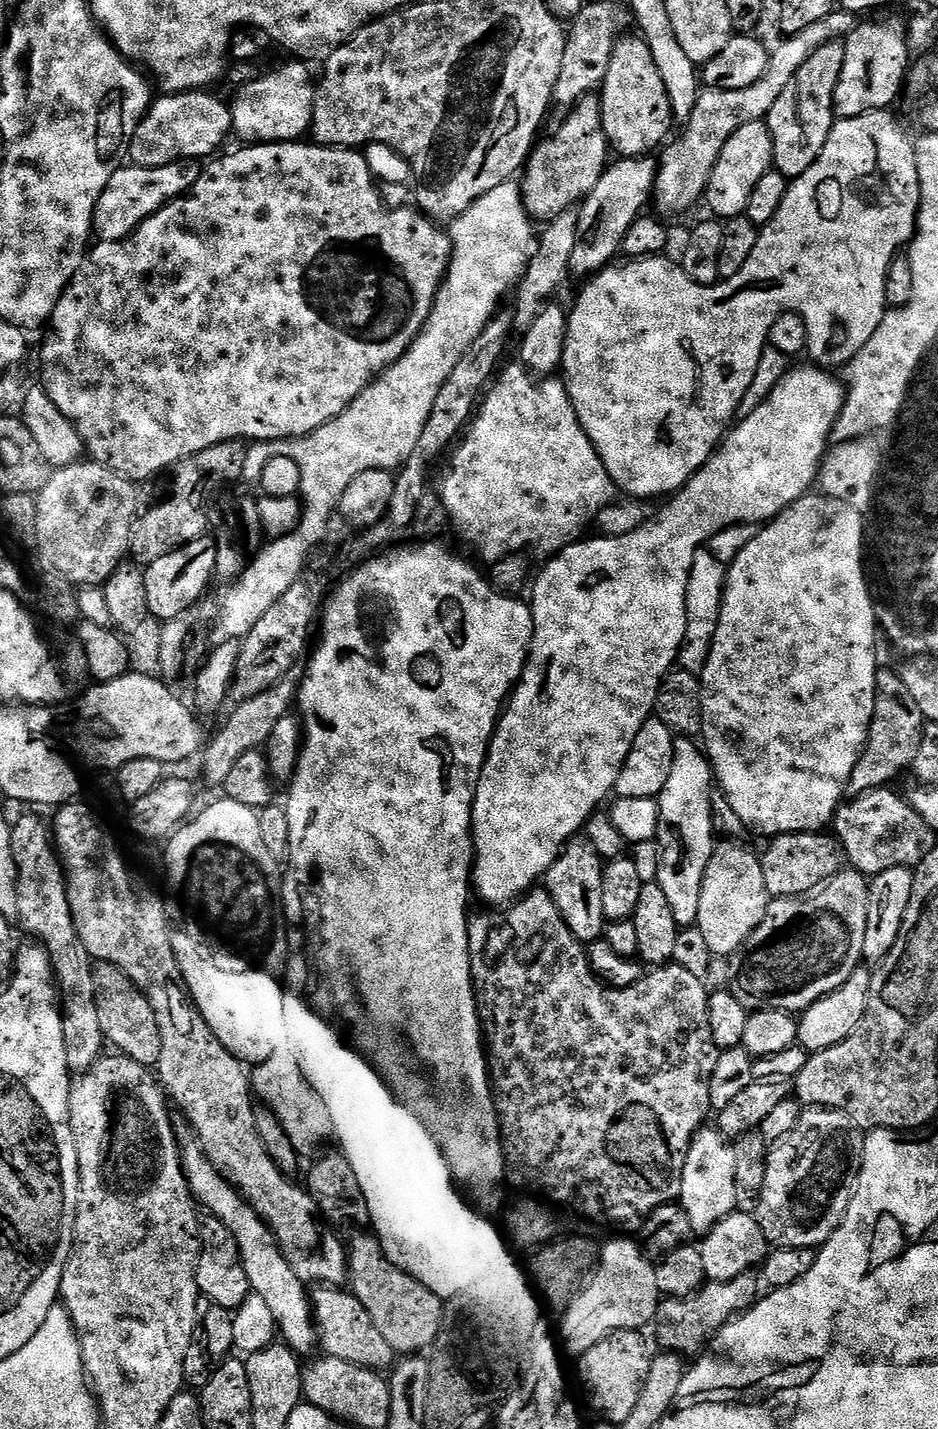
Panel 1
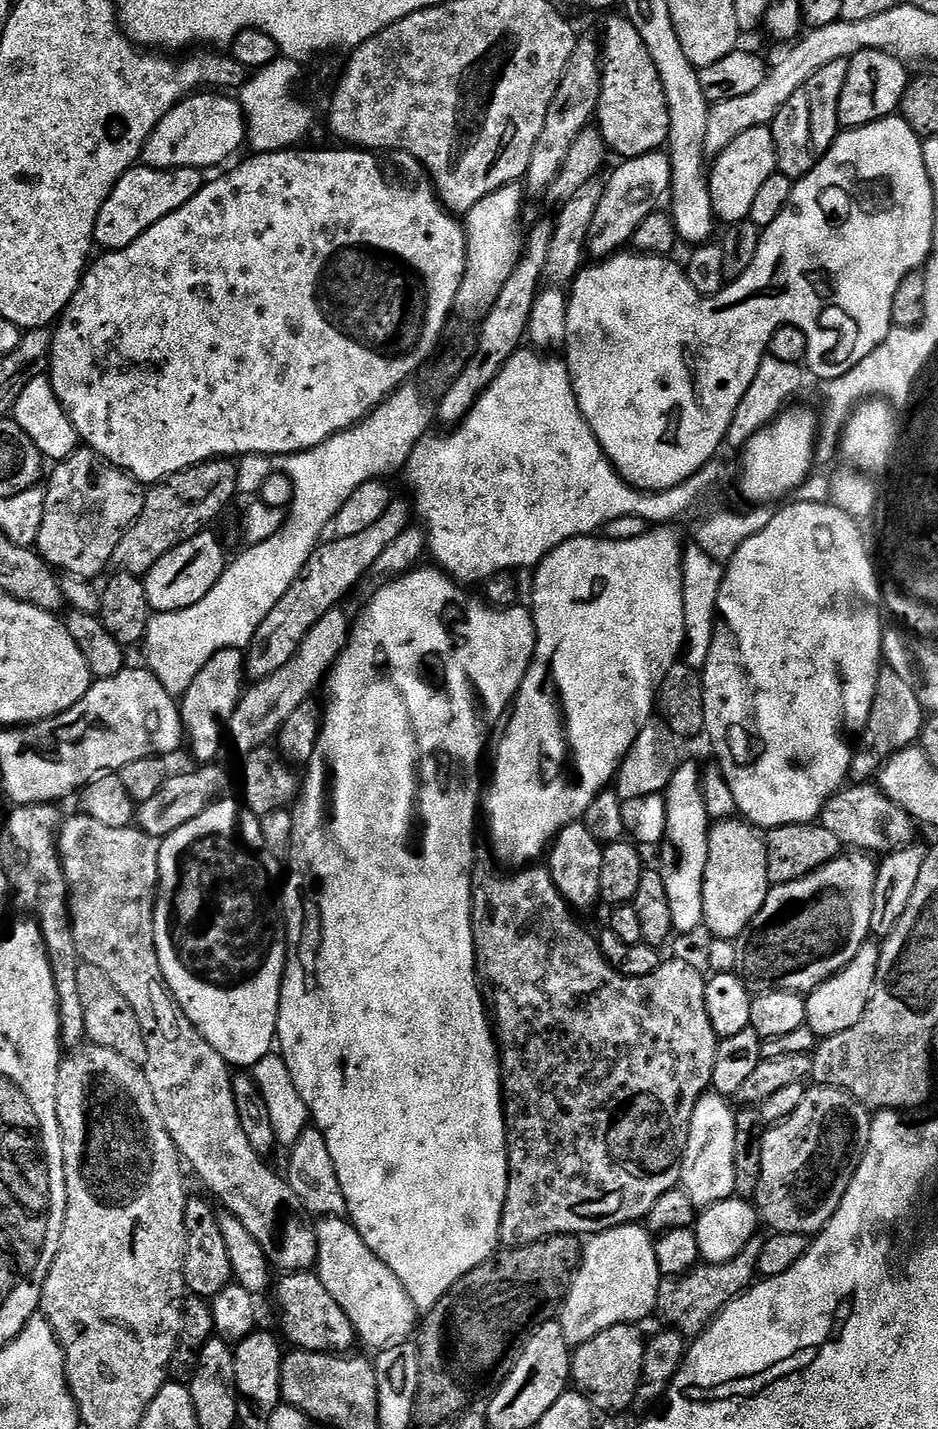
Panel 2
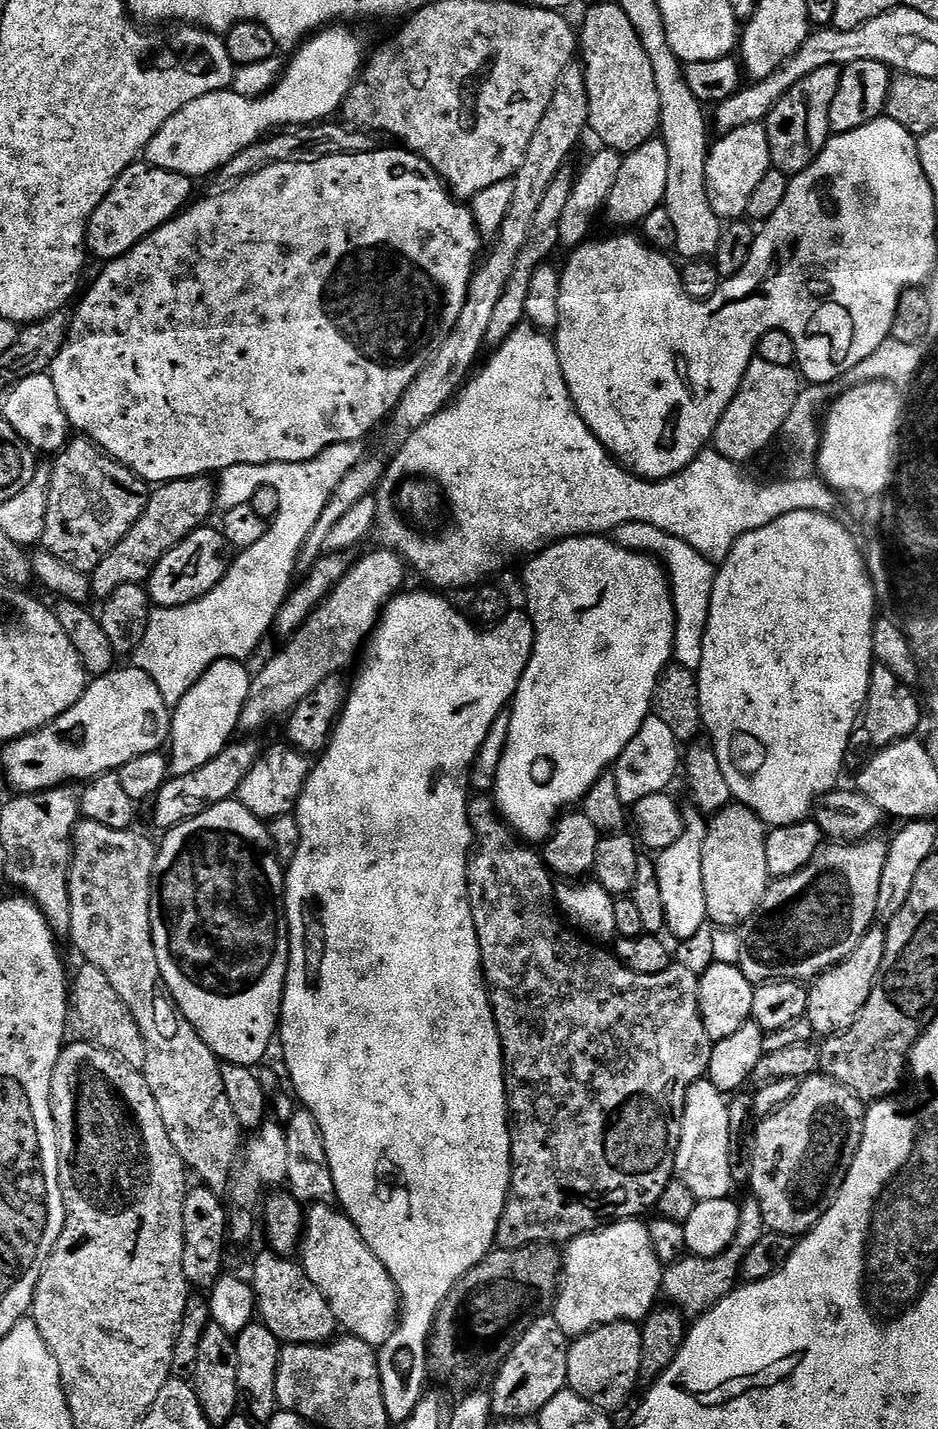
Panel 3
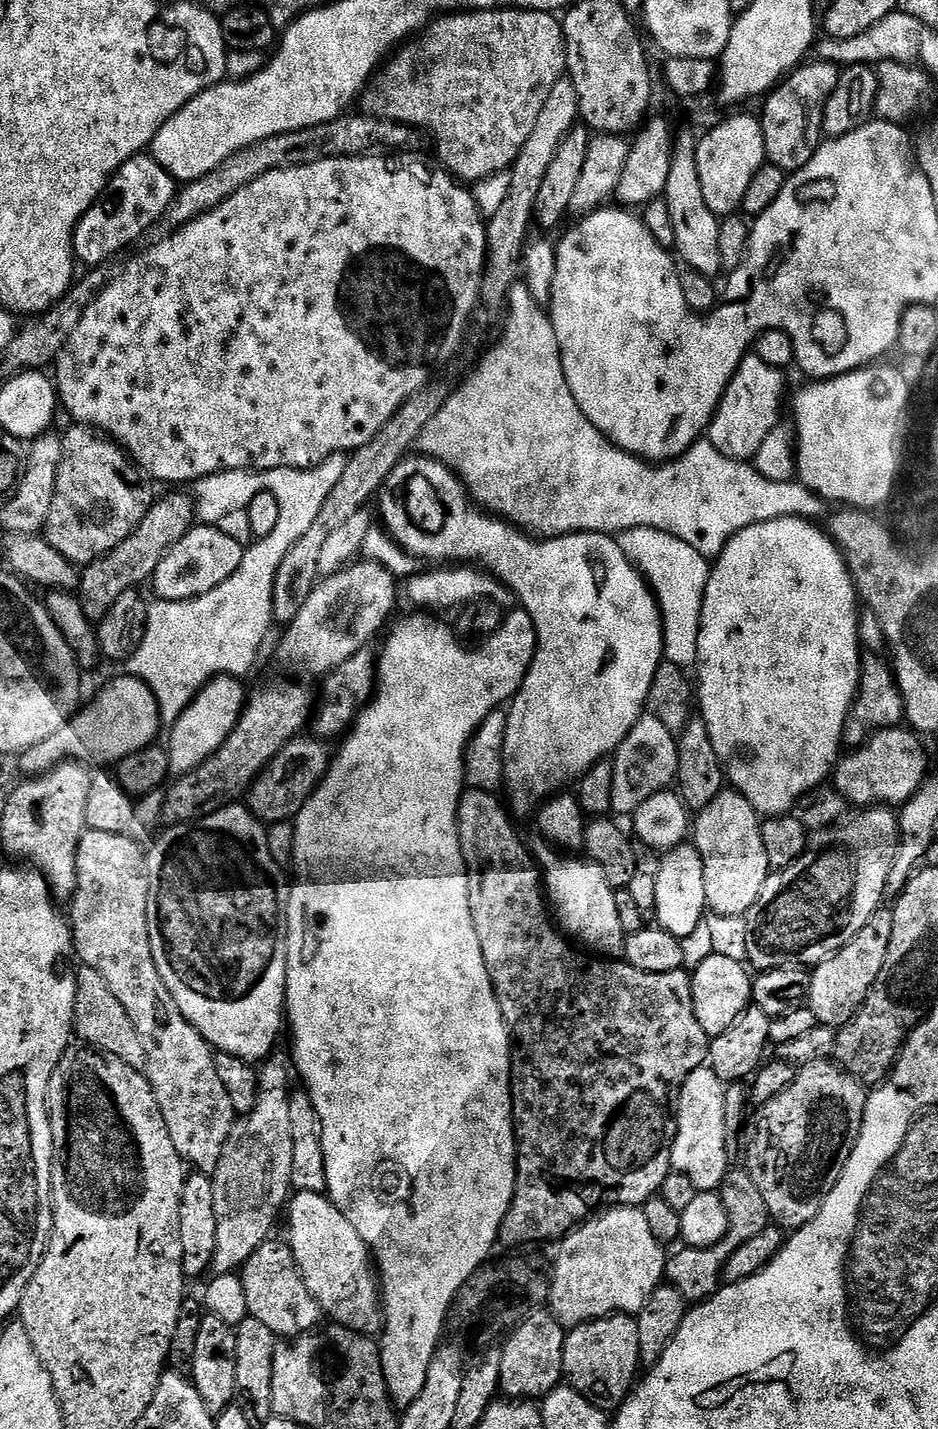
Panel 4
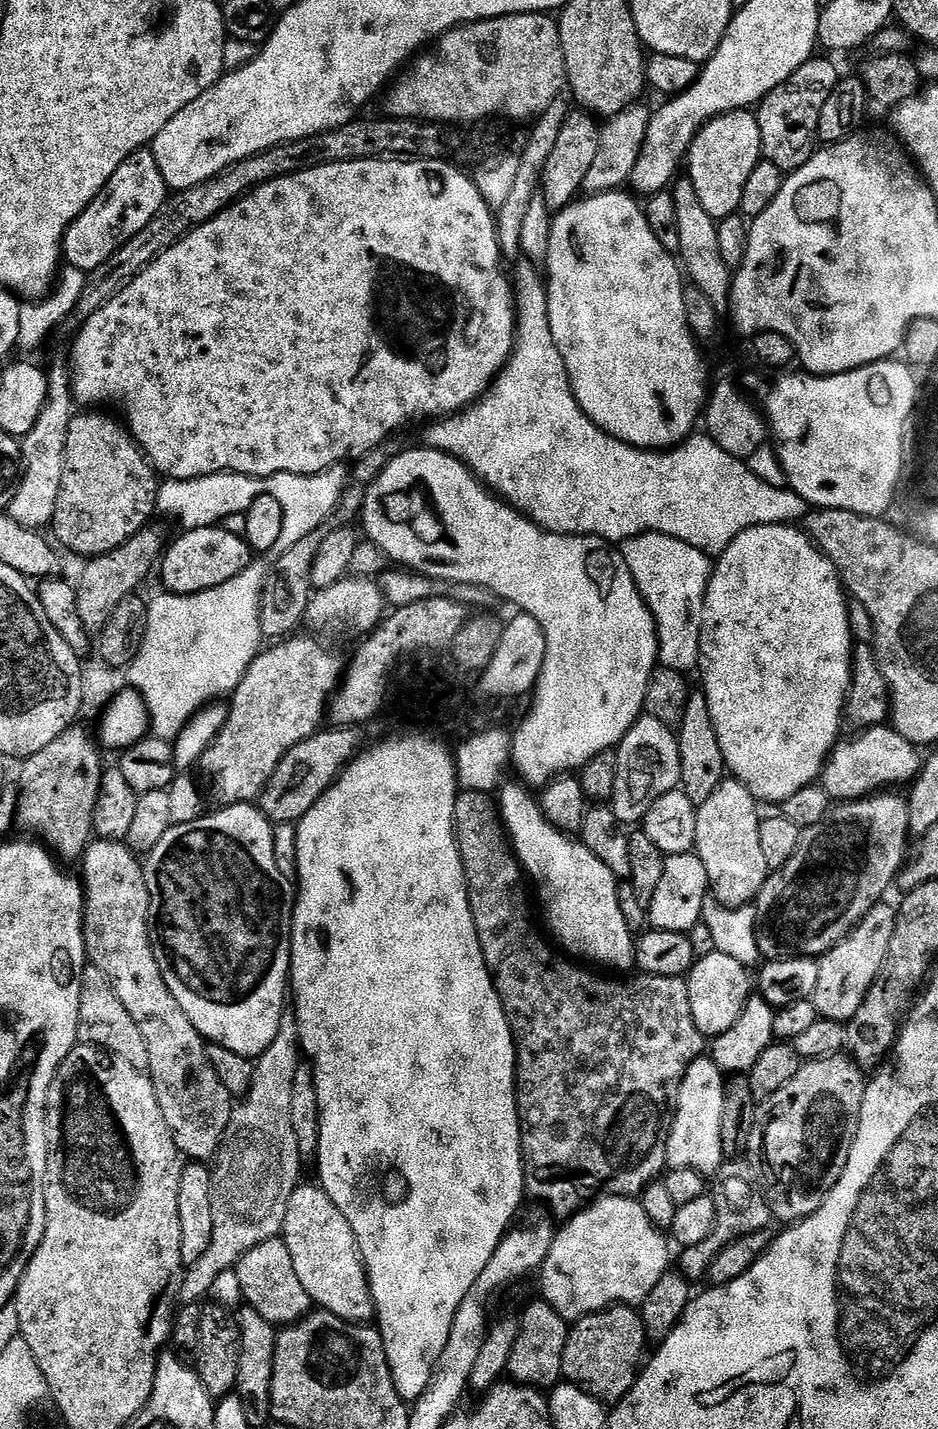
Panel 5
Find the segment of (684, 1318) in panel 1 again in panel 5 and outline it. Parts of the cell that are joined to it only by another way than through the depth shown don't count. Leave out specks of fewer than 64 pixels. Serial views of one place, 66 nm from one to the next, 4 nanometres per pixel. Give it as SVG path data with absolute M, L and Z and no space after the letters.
M736 1158L729 1159L716 1171L716 1175L711 1177L710 1195L716 1211L714 1230L702 1242L683 1249L679 1253L681 1256L678 1271L689 1282L703 1281L710 1262L718 1256L723 1248L730 1246L730 1242L734 1242L746 1234L763 1232L769 1227L768 1223L773 1223L772 1212L768 1209L764 1196L757 1188L756 1181L752 1179L752 1169L748 1167L747 1163L740 1161L739 1164L738 1161L739 1159Z

